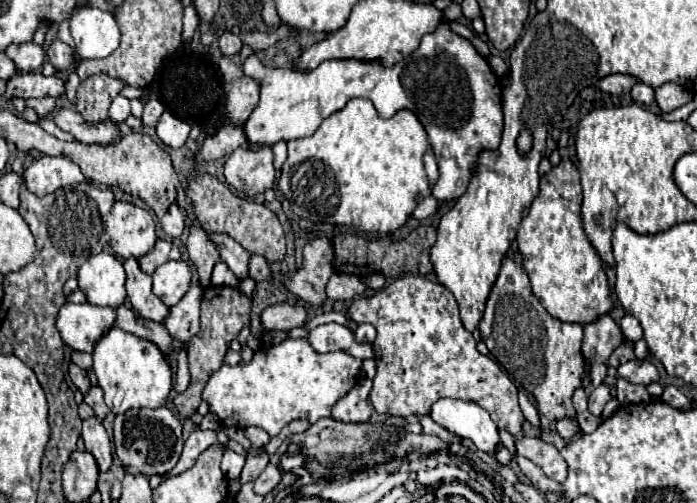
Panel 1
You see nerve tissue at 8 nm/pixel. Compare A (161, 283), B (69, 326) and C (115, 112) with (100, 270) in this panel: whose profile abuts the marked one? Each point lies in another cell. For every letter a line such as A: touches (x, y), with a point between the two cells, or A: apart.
A: apart
B: touches (100, 305)
C: apart

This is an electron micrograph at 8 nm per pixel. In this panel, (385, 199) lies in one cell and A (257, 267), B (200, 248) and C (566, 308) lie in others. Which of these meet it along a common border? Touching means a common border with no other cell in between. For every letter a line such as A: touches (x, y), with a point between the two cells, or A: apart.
A: apart
B: apart
C: apart

